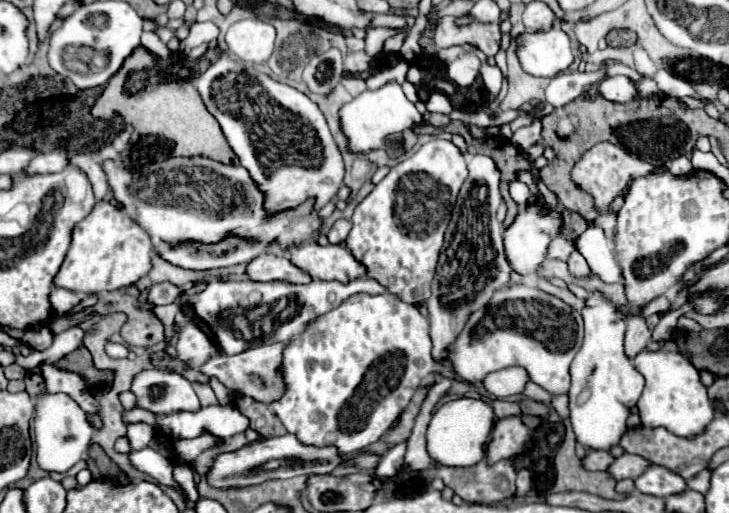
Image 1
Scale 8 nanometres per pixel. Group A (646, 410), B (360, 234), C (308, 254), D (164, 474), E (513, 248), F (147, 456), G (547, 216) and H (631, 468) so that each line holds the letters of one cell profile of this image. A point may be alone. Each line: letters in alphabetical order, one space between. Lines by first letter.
A
B
C
D F
E G
H

